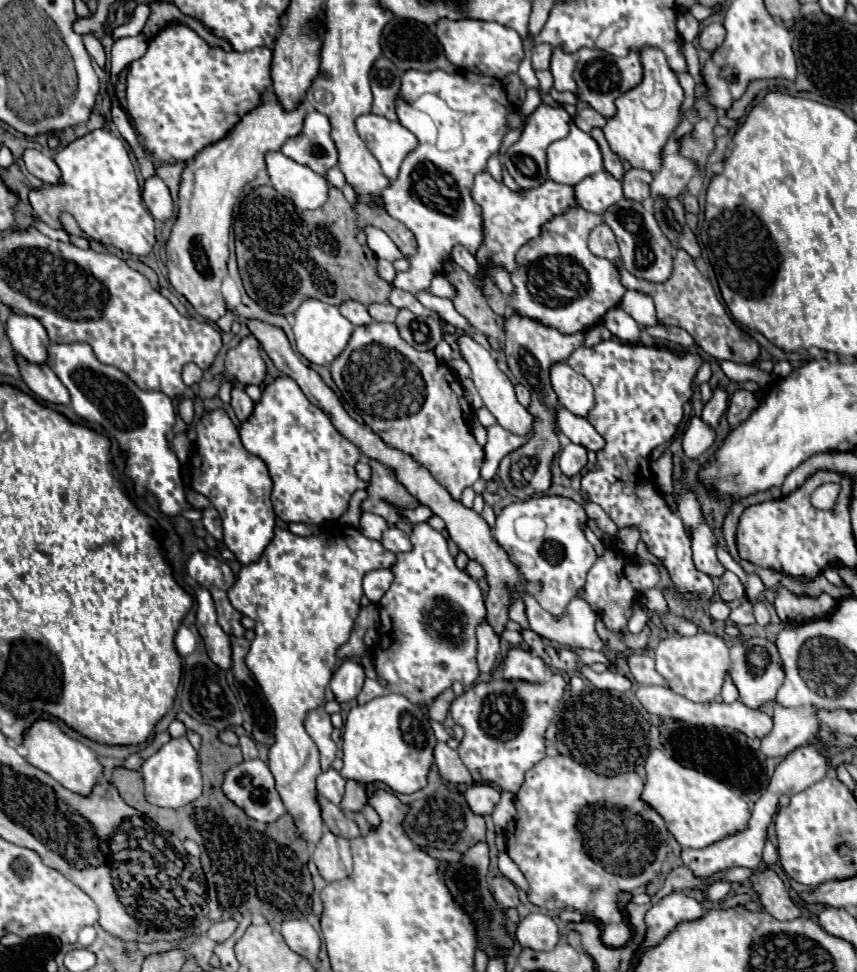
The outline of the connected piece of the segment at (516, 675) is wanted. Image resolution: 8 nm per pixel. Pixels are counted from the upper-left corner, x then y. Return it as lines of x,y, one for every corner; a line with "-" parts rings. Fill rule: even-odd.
512,649
506,657
504,679
520,679
528,683
544,683
548,677
546,665
532,651

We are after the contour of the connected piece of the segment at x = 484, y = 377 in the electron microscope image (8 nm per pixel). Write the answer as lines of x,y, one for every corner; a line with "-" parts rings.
460,333
460,335
456,337
456,341
458,341
458,347
460,347
462,359
464,359
464,361
470,365
470,369
472,369
472,381
474,381
474,385
476,385
476,389
478,389
482,401
484,401
484,407
496,417
496,421
498,421
504,429
508,429
508,431
512,431
512,433
516,433
516,435
526,435
526,433
530,433
534,419
532,419
532,415
526,411
526,407
522,407
522,405
516,401
514,385
512,385
510,379
498,369
498,365
496,365
496,361
494,361
494,357
490,355
490,351
488,351
486,347
482,347
478,341
474,341
474,339
470,337
470,333

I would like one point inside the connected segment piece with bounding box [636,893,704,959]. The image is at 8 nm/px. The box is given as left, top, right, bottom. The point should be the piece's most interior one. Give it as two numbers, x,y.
676,908

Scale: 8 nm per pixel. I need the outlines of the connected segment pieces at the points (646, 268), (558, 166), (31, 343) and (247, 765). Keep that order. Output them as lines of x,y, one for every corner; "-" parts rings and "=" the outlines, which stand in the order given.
620,199
616,205
612,205
604,213
604,223
614,231
616,243
620,247
620,261
628,273
634,277
652,281
652,283
664,283
672,275
672,261
674,261
674,251
666,235
660,231
652,207
630,201
630,199
=
574,123
570,125
568,137
548,147
548,177
556,183
574,187
584,177
600,173
602,169
600,147
=
10,315
6,333
16,355
24,357
28,363
34,365
46,363
46,349
50,345
50,339
38,319
28,315
=
250,759
250,761
244,761
236,767
232,767
228,773
226,773
226,779
224,779
224,795
234,801
238,807
242,807
246,811
246,815
250,815
252,819
256,821
262,821
262,823
274,823
276,819
280,819
284,813
286,813
286,807
274,787
274,777
272,777
272,771
268,769
268,765
260,759

